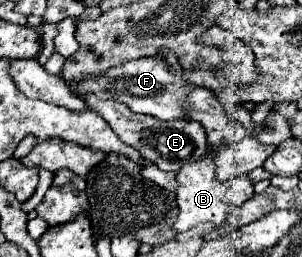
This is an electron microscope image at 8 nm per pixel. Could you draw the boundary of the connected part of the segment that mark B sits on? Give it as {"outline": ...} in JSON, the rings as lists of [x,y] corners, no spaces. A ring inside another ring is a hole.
{"outline":[[[210,155],[200,159],[200,161],[192,161],[190,165],[184,165],[178,171],[176,179],[180,183],[176,189],[176,201],[180,207],[180,215],[178,215],[178,221],[174,223],[174,229],[178,233],[182,233],[198,223],[204,223],[204,221],[210,221],[214,225],[222,225],[226,219],[226,213],[230,209],[246,203],[254,195],[254,185],[248,179],[248,175],[238,175],[238,177],[228,179],[228,181],[218,181],[214,159]]]}

